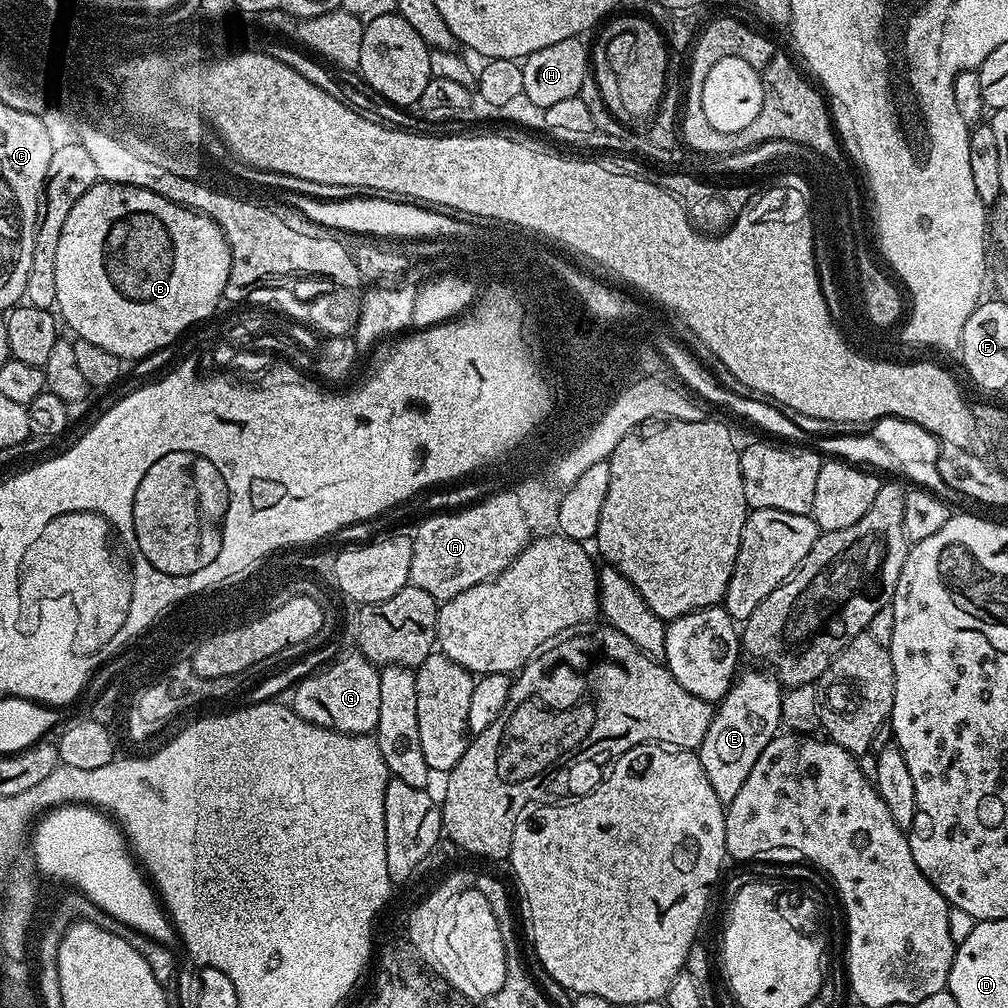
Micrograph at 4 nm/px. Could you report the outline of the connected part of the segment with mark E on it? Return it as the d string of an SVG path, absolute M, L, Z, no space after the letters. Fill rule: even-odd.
M741 671L732 681L732 689L715 705L710 730L706 730L706 738L702 738L698 749L702 770L706 770L706 778L710 778L710 786L714 786L714 794L718 794L718 798L724 805L734 802L734 797L738 795L738 790L742 790L742 785L746 782L750 770L754 770L754 762L758 762L758 754L766 750L768 743L782 728L780 722L782 685L771 671L760 671L764 672Z

